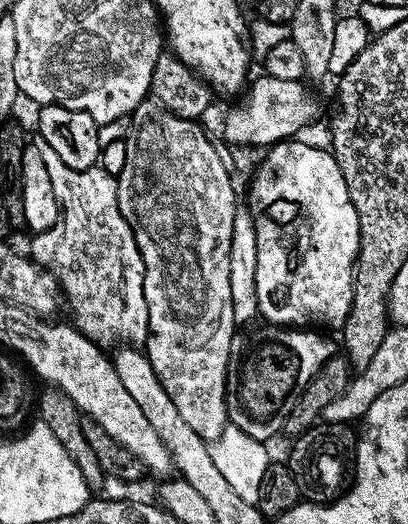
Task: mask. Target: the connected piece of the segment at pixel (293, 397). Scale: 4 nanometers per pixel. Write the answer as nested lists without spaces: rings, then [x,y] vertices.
[[[267,323],[266,328],[258,328],[254,333],[246,332],[250,330],[242,330],[237,333],[234,337],[234,346],[230,353],[230,371],[228,373],[228,391],[226,394],[226,410],[228,413],[228,420],[233,427],[244,430],[244,434],[248,434],[248,438],[256,438],[263,442],[270,442],[277,432],[281,433],[286,427],[286,416],[292,410],[292,406],[299,398],[302,397],[303,390],[308,386],[308,382],[312,377],[318,375],[321,372],[325,364],[336,355],[336,344],[329,340],[326,336],[321,336],[321,331],[310,330],[314,332],[305,332],[307,329],[302,326],[279,326],[277,324]]]

